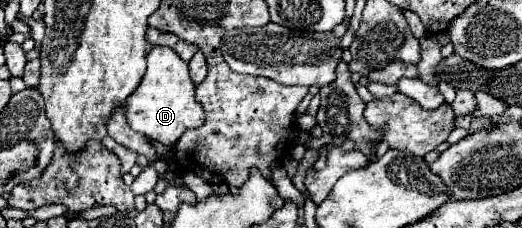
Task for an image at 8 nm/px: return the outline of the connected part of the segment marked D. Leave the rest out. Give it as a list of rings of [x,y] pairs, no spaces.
[[[154,46],[148,52],[146,76],[130,98],[126,98],[122,108],[132,130],[154,138],[168,148],[174,146],[184,130],[198,128],[204,122],[204,110],[194,98],[194,84],[188,76],[188,64],[184,64],[182,58],[166,46]]]

